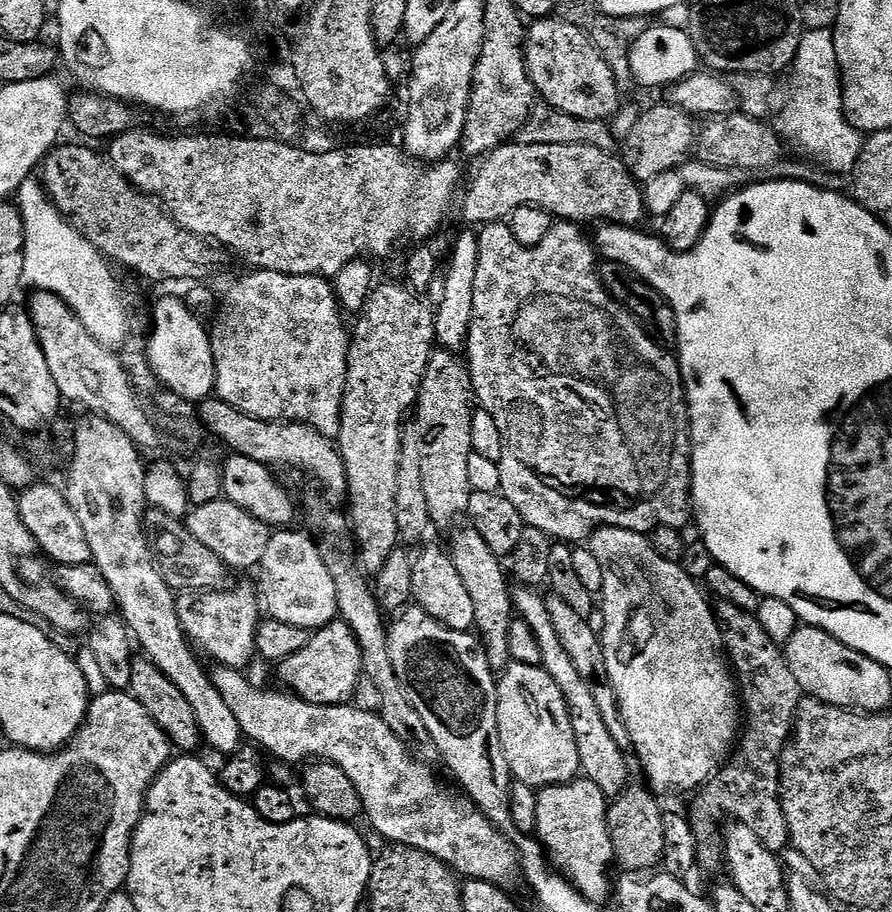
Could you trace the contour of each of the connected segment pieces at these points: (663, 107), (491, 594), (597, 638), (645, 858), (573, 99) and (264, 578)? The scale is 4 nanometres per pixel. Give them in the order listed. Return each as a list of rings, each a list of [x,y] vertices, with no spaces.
[[[669,102],[648,108],[632,124],[624,136],[622,159],[628,172],[638,182],[658,178],[658,174],[675,172],[693,155],[698,135],[698,124],[691,115]]]
[[[464,526],[452,538],[452,548],[450,555],[455,563],[458,574],[462,577],[462,582],[469,591],[470,598],[473,599],[475,629],[482,635],[482,643],[487,650],[487,660],[490,662],[493,671],[501,671],[506,668],[511,661],[509,654],[509,628],[514,619],[514,609],[512,607],[512,595],[510,583],[505,567],[502,568],[503,561],[491,550],[482,539],[482,534],[471,526]]]
[[[555,594],[546,598],[547,610],[550,613],[550,620],[557,631],[558,640],[566,649],[566,654],[573,659],[574,666],[578,669],[587,682],[589,682],[594,695],[594,702],[598,705],[598,710],[605,719],[605,725],[608,727],[610,734],[613,735],[614,742],[623,749],[631,747],[630,734],[626,729],[625,720],[621,716],[621,708],[618,706],[617,692],[609,682],[609,671],[606,670],[606,658],[604,652],[603,641],[599,633],[596,634],[591,626],[592,623],[587,617],[582,617],[575,613],[562,598],[558,598]]]
[[[629,786],[608,806],[608,829],[612,855],[617,865],[628,872],[651,873],[661,867],[666,846],[664,831],[665,809],[660,809],[657,793],[647,786]]]
[[[540,18],[527,25],[524,64],[528,67],[539,99],[545,100],[549,109],[578,120],[608,122],[620,108],[621,85],[604,60],[603,51],[592,43],[583,28],[563,18]]]
[[[296,530],[273,531],[270,546],[266,546],[266,554],[262,557],[258,569],[258,575],[260,575],[258,595],[262,601],[263,611],[273,620],[290,622],[290,626],[309,630],[325,628],[338,616],[334,578],[330,578],[330,570],[326,566],[326,562],[320,557],[319,543],[307,531],[304,531],[305,533],[292,531]]]

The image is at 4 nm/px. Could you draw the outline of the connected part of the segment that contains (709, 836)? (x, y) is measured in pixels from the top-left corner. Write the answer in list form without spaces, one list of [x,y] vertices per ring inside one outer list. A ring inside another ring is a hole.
[[[717,603],[715,605],[714,611],[716,613],[716,621],[720,623],[720,633],[724,639],[724,651],[728,653],[728,659],[730,661],[730,667],[736,677],[736,683],[738,685],[739,695],[742,697],[742,708],[746,713],[746,723],[742,728],[742,739],[739,741],[738,747],[735,749],[734,755],[725,763],[724,767],[704,785],[702,791],[695,797],[696,808],[700,813],[697,816],[693,815],[691,817],[692,829],[694,830],[694,838],[698,842],[702,842],[702,846],[697,847],[696,849],[696,863],[702,869],[705,868],[708,872],[716,872],[719,870],[720,866],[725,863],[725,848],[724,848],[724,838],[722,835],[722,824],[720,826],[719,820],[723,816],[730,816],[733,821],[738,823],[744,823],[746,826],[750,827],[757,834],[758,838],[763,842],[772,852],[777,854],[783,853],[782,850],[785,847],[786,849],[790,844],[790,837],[788,834],[788,823],[786,822],[786,814],[782,810],[780,805],[780,756],[784,752],[784,745],[790,736],[790,729],[793,727],[794,721],[796,719],[796,711],[800,708],[800,702],[802,699],[802,693],[800,687],[798,686],[798,681],[795,680],[794,674],[790,674],[790,666],[786,662],[784,657],[784,649],[781,645],[775,644],[769,634],[766,634],[766,631],[762,628],[762,623],[759,621],[759,618],[756,614],[747,612],[744,609],[740,609],[734,604],[727,603]]]

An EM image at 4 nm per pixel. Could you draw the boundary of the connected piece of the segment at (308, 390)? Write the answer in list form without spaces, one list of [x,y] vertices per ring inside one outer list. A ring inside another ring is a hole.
[[[252,270],[249,273],[249,276],[242,277],[225,294],[224,301],[222,299],[219,301],[218,311],[215,313],[215,316],[217,315],[216,321],[210,324],[212,349],[214,350],[214,370],[216,371],[215,395],[247,416],[253,416],[259,420],[278,420],[290,424],[305,424],[314,430],[318,430],[324,436],[339,437],[340,411],[342,410],[342,398],[344,397],[344,386],[348,373],[350,328],[349,325],[344,325],[346,316],[340,303],[336,301],[335,287],[322,276],[287,276],[281,272],[265,272],[263,270]]]

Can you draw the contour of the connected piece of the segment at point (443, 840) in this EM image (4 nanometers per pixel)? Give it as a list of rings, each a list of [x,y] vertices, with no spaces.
[[[219,666],[211,669],[210,675],[214,686],[218,690],[218,694],[222,694],[222,698],[226,702],[226,706],[230,706],[230,711],[234,714],[238,726],[244,732],[245,737],[257,748],[263,750],[269,757],[275,758],[277,761],[283,762],[289,766],[299,765],[301,762],[312,760],[328,760],[334,766],[338,766],[342,770],[346,770],[346,778],[350,778],[350,782],[354,782],[354,786],[358,790],[358,798],[362,798],[362,806],[364,807],[363,815],[368,816],[368,820],[372,823],[371,831],[376,833],[385,841],[391,842],[393,845],[402,848],[417,848],[426,854],[430,854],[434,858],[438,858],[442,863],[447,864],[449,868],[455,870],[461,877],[470,880],[485,880],[491,884],[499,884],[501,886],[508,886],[515,876],[520,872],[520,857],[516,855],[516,848],[509,842],[506,836],[503,836],[495,826],[480,812],[476,811],[476,803],[469,800],[463,794],[451,792],[448,788],[443,788],[442,785],[436,784],[436,776],[410,751],[407,744],[403,744],[394,734],[394,730],[390,730],[390,726],[386,726],[386,722],[379,716],[379,714],[372,712],[367,713],[365,710],[358,710],[348,704],[311,704],[305,700],[300,699],[299,696],[293,696],[287,691],[279,690],[280,692],[267,692],[264,688],[259,688],[256,684],[251,684],[250,681],[244,677],[245,673],[239,668],[221,668]]]

